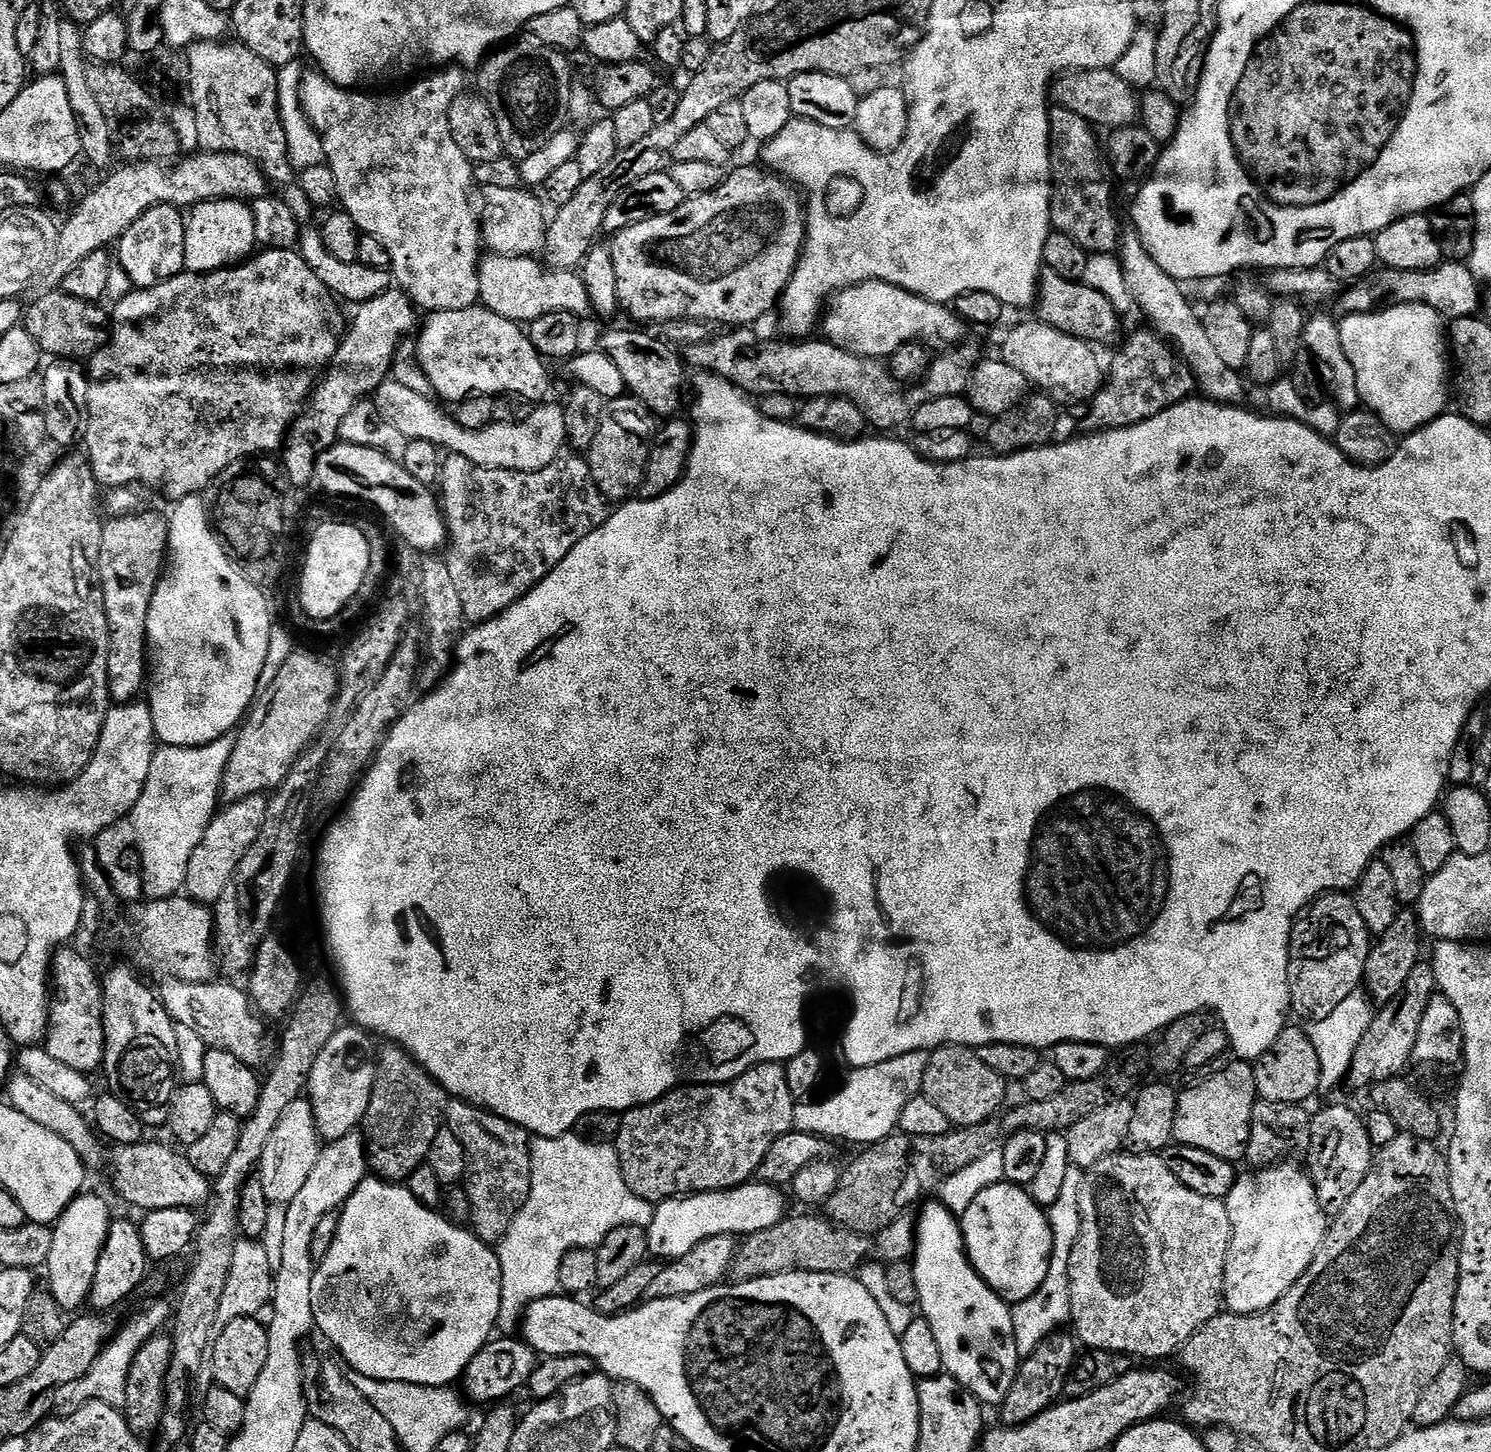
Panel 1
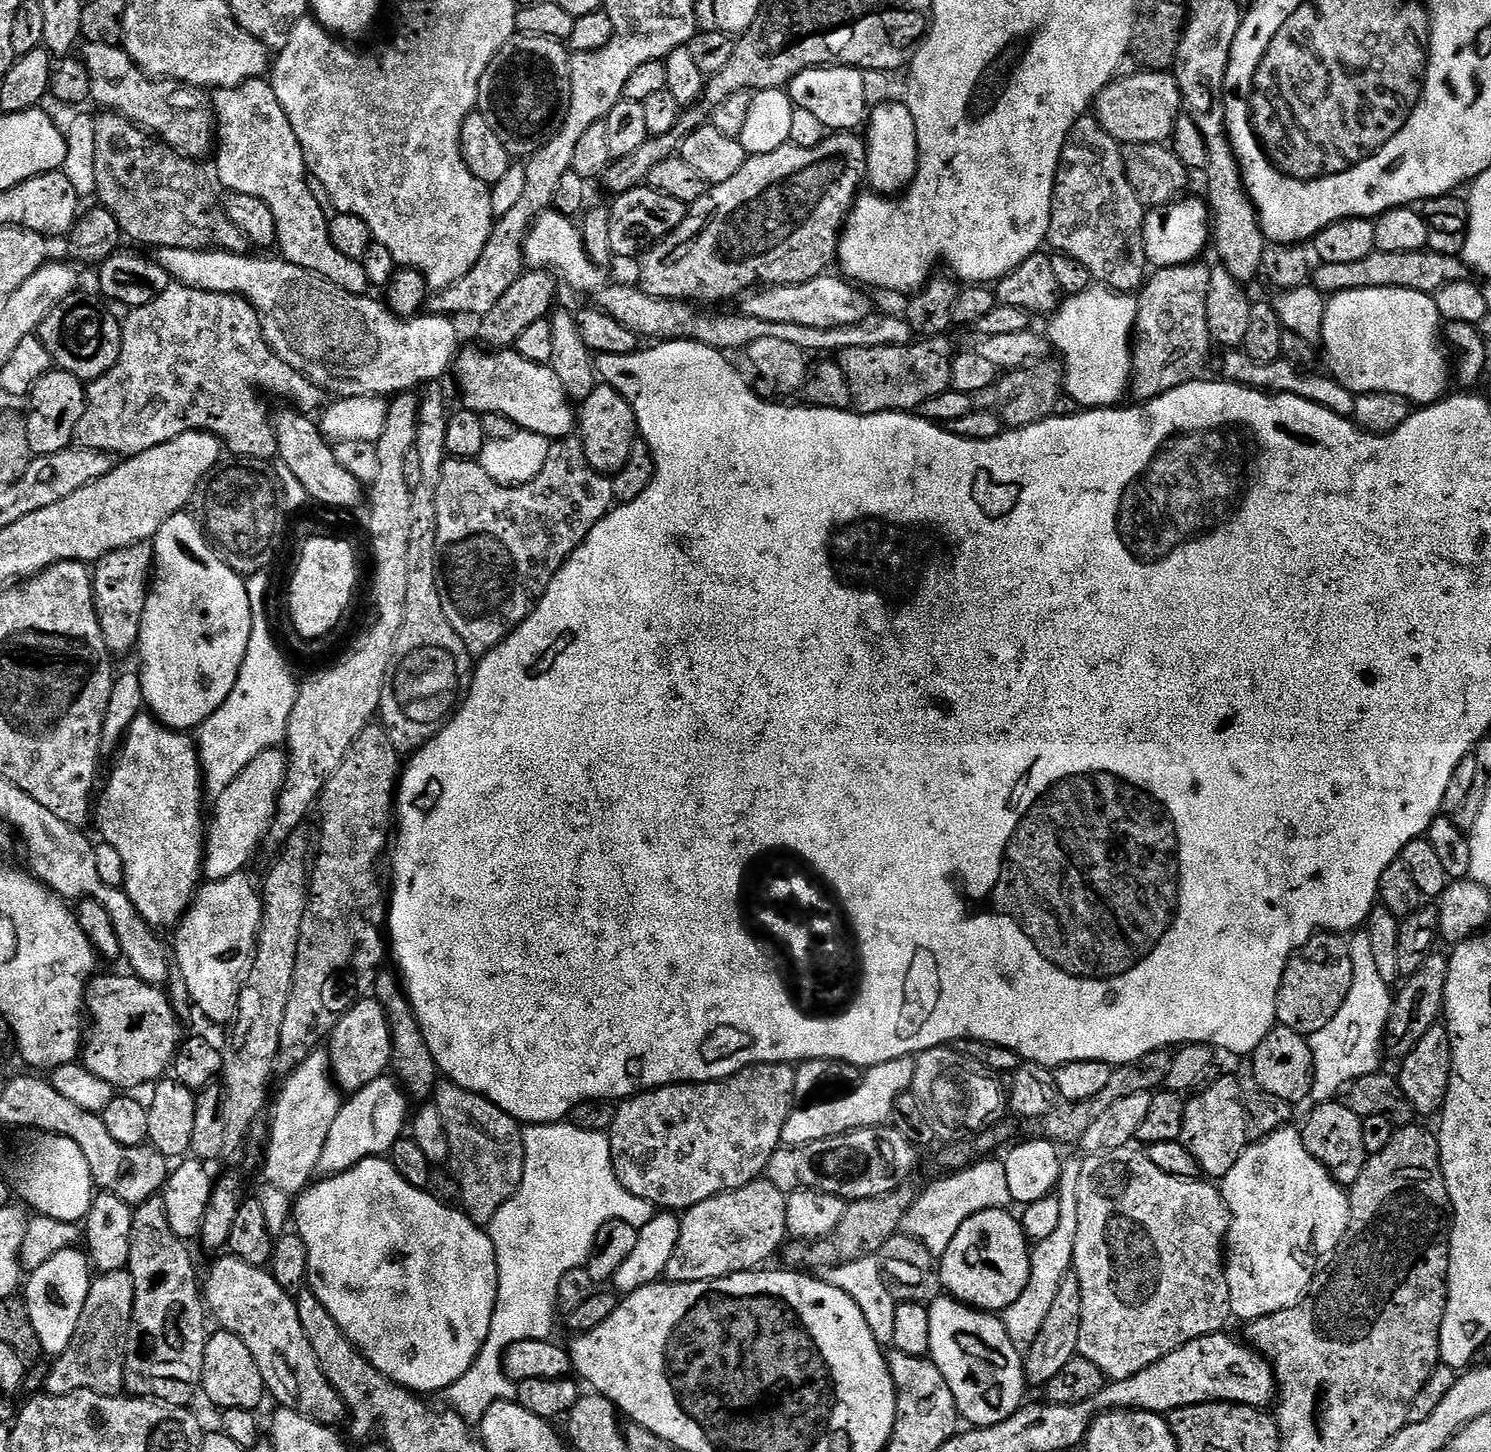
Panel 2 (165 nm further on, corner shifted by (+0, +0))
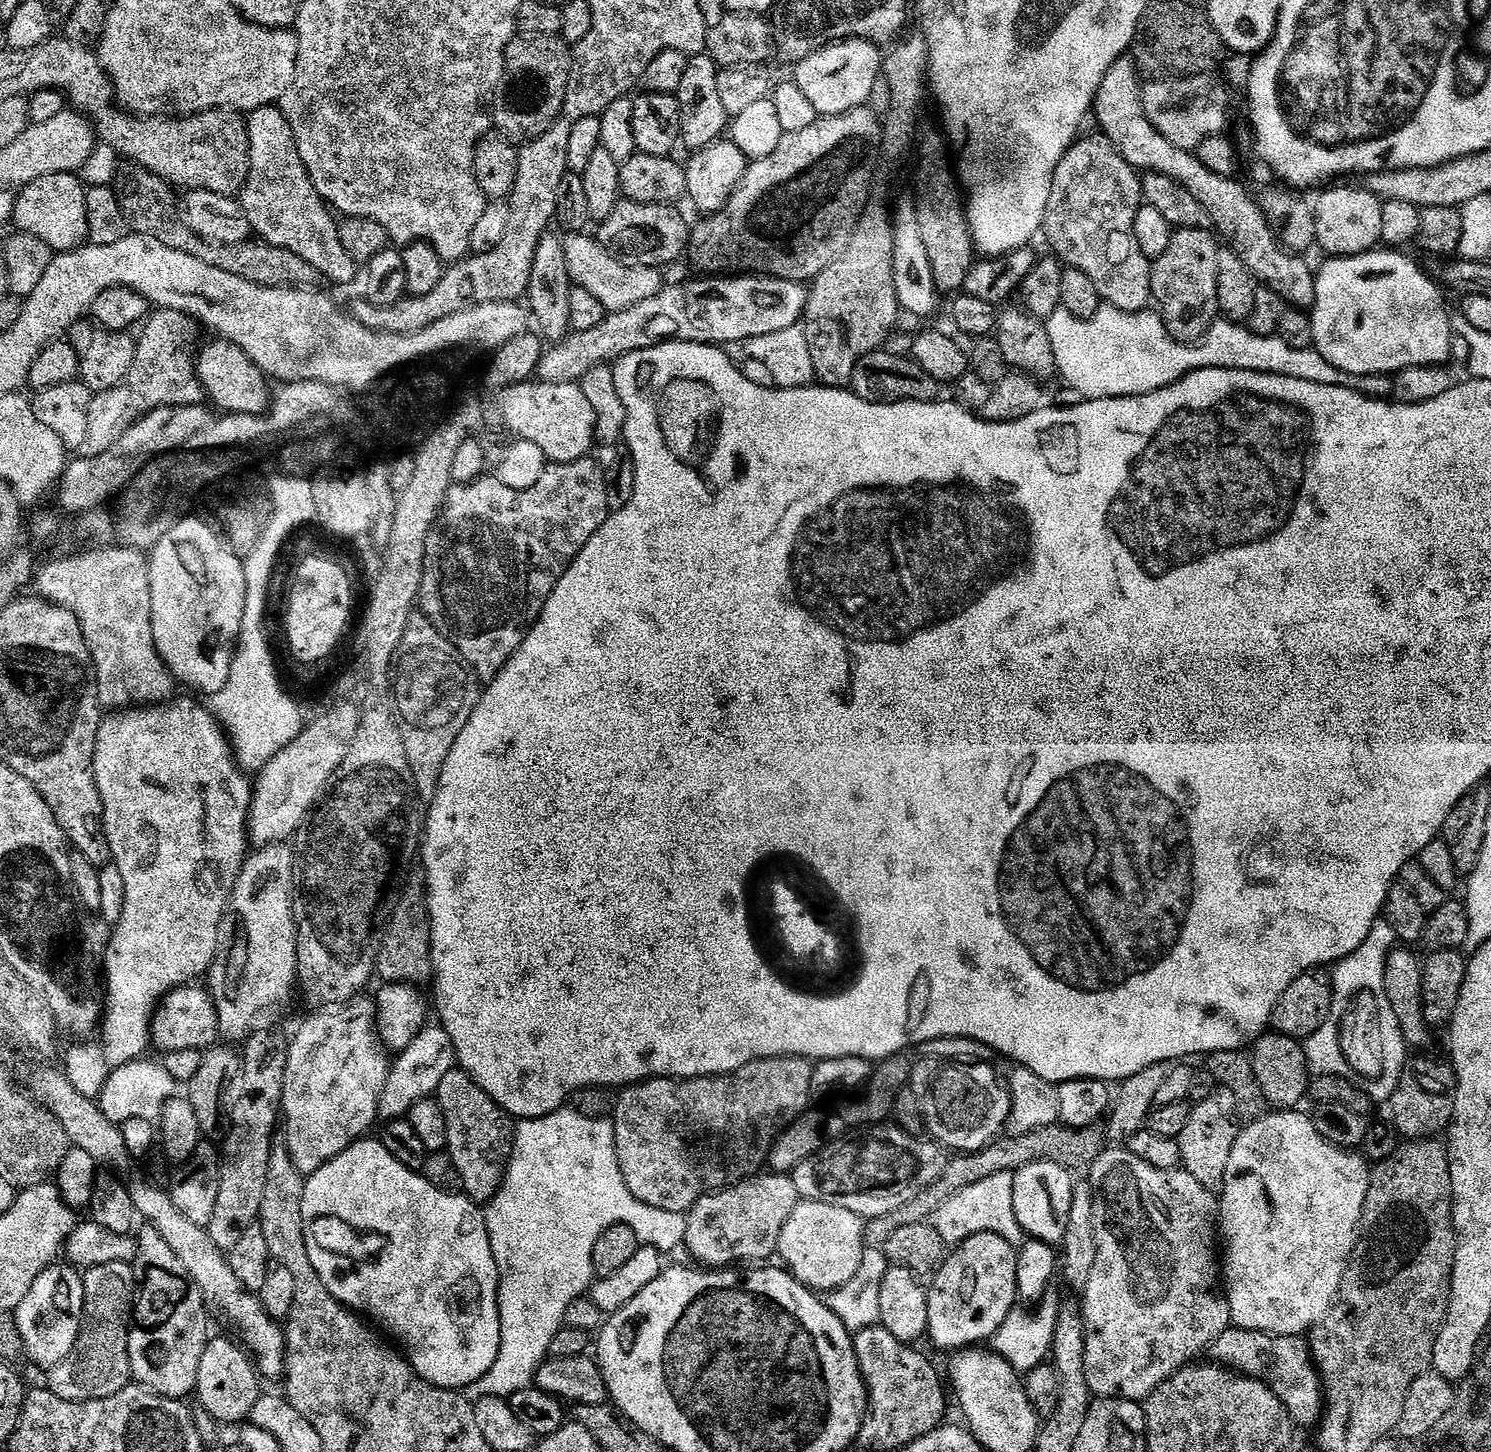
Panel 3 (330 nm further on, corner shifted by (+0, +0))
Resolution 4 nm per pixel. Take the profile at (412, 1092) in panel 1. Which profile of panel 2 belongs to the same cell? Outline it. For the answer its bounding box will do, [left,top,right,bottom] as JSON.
[374,970,438,1102]

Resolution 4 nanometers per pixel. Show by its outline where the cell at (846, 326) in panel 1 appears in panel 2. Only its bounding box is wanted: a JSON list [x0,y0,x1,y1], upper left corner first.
[739,274,873,326]

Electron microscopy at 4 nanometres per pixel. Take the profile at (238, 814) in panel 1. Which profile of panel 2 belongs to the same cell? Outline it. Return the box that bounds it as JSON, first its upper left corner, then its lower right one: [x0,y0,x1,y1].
[203,746,288,881]

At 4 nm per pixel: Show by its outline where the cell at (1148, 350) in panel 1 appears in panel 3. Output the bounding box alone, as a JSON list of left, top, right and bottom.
[1151,228,1220,344]

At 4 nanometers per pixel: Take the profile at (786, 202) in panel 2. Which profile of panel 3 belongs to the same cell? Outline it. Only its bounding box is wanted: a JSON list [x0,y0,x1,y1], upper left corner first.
[686,106,881,280]

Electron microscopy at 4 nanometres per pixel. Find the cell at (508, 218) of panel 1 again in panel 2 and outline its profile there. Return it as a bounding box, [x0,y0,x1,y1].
[524,210,606,294]

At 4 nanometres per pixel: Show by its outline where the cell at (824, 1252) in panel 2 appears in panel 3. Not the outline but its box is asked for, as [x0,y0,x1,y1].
[864,1123,1106,1246]

